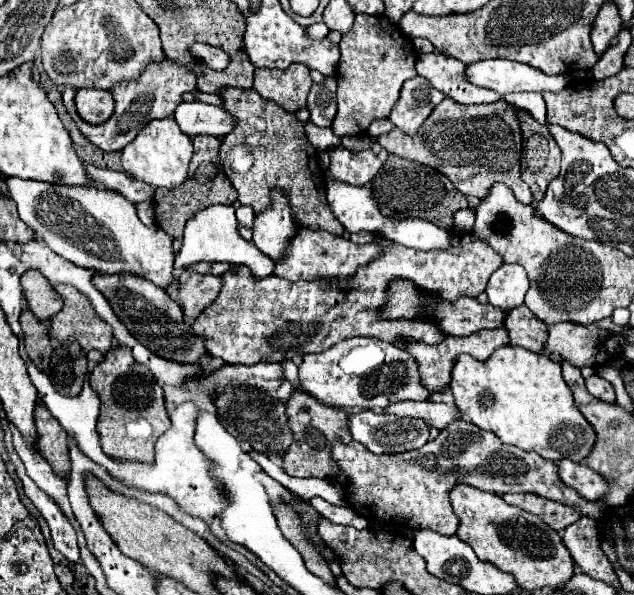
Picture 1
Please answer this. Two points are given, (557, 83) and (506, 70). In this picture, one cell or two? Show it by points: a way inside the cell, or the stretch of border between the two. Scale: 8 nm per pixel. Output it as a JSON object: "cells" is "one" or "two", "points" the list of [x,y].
{"cells":"one","points":[[532,79]]}

